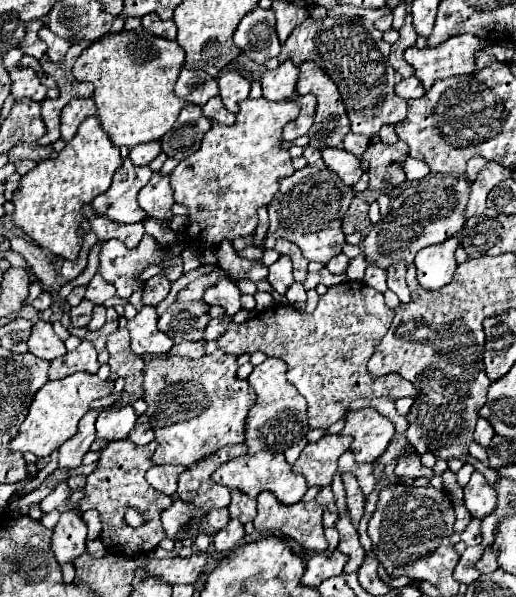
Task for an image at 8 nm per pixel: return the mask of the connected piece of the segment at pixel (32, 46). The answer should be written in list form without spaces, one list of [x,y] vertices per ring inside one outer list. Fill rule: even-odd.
[[[30,21],[26,23],[26,39],[18,45],[20,51],[24,51],[24,55],[32,55],[36,59],[40,59],[46,53],[46,43],[42,43],[38,39],[38,29],[44,25],[44,21]]]

